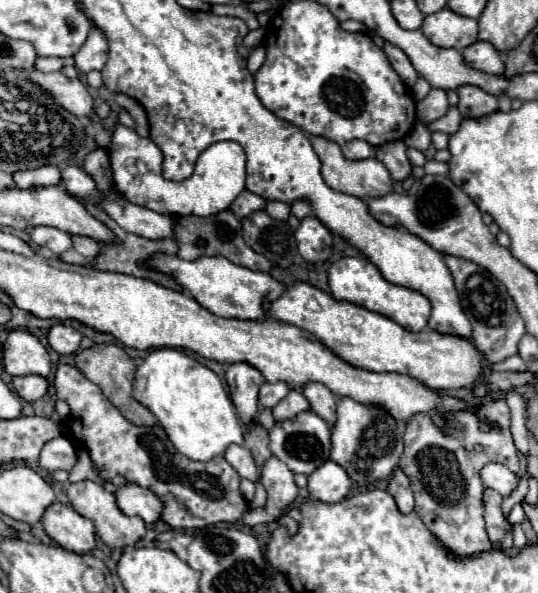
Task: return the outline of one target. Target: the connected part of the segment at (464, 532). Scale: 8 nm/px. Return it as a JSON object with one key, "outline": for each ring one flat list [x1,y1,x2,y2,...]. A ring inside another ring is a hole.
{"outline":[[491,399,487,403,481,403,477,407,469,407,465,411,457,411,447,417,447,427,441,429,433,423,433,419,425,413,417,413,407,421,407,429,403,435,405,449,399,461,399,467,405,471,405,475,411,479,411,487,415,493,415,511,421,515,423,523,457,555,471,555,479,551,489,551,491,541,485,531,485,521,483,521,483,491,485,485,481,483,479,471,489,459,505,463,511,471,521,471,519,465,519,455,513,445,513,437,509,431,509,407,505,399],[479,421,491,421,491,429,483,431,479,429],[475,445,481,445,483,451,475,451]]}

